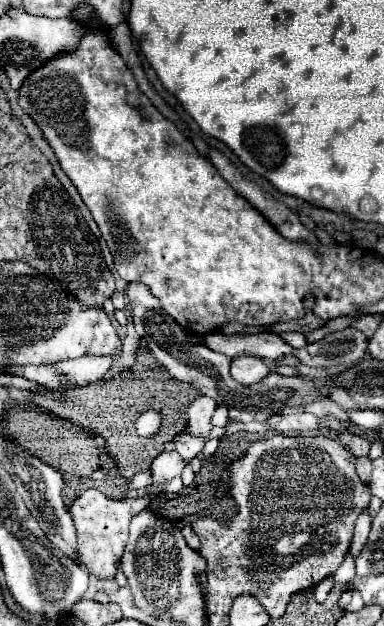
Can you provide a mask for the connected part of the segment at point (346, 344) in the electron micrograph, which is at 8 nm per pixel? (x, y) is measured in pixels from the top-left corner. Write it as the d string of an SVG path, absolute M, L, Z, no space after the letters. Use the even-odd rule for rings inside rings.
M346 328L342 332L328 334L322 340L308 344L302 350L296 350L294 356L300 358L300 362L306 366L338 368L362 360L366 348L368 338L356 328Z

